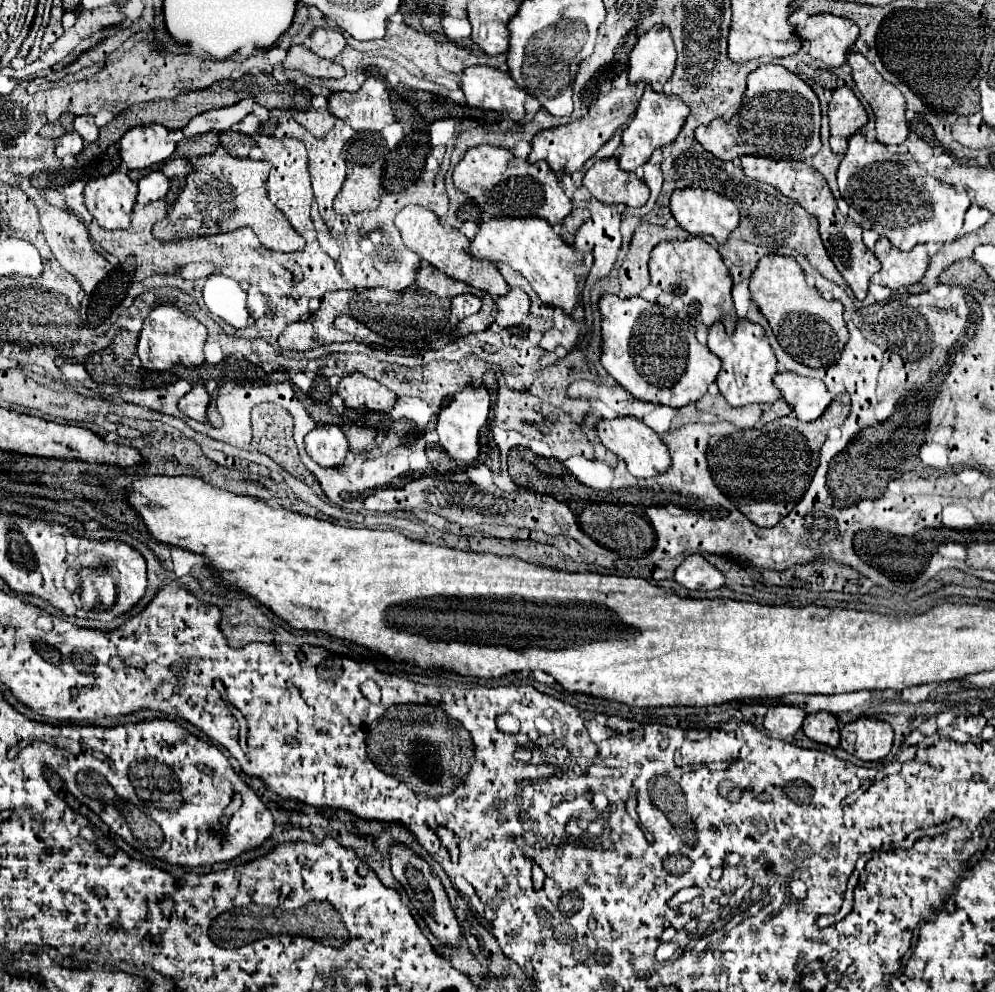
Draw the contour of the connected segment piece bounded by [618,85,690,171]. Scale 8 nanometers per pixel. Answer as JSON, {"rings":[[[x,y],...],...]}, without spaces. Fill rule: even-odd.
{"rings":[[[646,85],[644,95],[638,103],[636,115],[634,115],[632,123],[626,127],[626,131],[622,133],[622,147],[624,149],[622,149],[622,155],[618,155],[620,167],[624,171],[634,171],[638,165],[644,165],[650,159],[650,155],[656,147],[664,147],[668,143],[672,143],[678,137],[688,113],[690,113],[690,107],[678,95],[658,93],[650,85]]]}

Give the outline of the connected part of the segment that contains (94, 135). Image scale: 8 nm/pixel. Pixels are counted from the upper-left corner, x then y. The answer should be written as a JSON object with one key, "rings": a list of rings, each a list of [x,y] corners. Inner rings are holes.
{"rings":[[[92,115],[76,117],[74,129],[76,129],[76,133],[80,133],[80,137],[84,137],[86,143],[94,143],[98,139],[98,127],[96,127]]]}

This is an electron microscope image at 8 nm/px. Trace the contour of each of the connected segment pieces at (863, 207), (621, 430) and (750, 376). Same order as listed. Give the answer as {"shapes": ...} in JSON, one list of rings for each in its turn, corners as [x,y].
{"shapes":[[[[856,131],[848,141],[848,151],[838,169],[838,189],[842,199],[846,199],[850,205],[850,217],[854,223],[858,223],[862,229],[872,229],[878,235],[888,237],[902,251],[910,251],[918,243],[927,243],[923,245],[927,247],[930,258],[938,251],[933,249],[933,243],[946,243],[960,237],[964,213],[972,203],[966,191],[958,191],[956,187],[938,181],[918,161],[914,161],[912,155],[898,153],[896,149],[878,141],[868,141],[862,131]]],[[[636,417],[600,419],[598,425],[596,425],[596,431],[598,431],[598,437],[600,437],[602,445],[606,449],[614,451],[618,457],[622,457],[628,465],[628,471],[634,477],[654,477],[654,475],[666,471],[668,465],[670,465],[670,455],[668,455],[668,449],[664,445],[664,441],[660,439],[660,435]]],[[[738,319],[736,329],[726,333],[722,321],[716,321],[708,333],[708,349],[720,357],[722,369],[718,373],[718,387],[726,401],[734,407],[750,405],[750,403],[772,403],[780,399],[780,391],[774,387],[772,377],[776,373],[776,357],[768,343],[766,333],[758,323],[748,319]]]]}

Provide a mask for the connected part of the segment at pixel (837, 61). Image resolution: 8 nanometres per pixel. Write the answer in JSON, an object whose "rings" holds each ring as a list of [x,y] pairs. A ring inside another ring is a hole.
{"rings":[[[818,13],[796,27],[796,33],[810,41],[810,55],[828,67],[842,67],[850,45],[858,37],[858,25],[848,17]]]}

